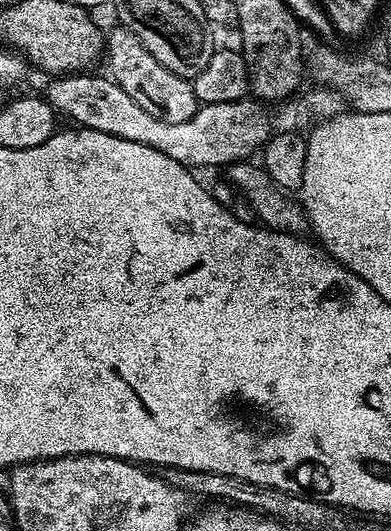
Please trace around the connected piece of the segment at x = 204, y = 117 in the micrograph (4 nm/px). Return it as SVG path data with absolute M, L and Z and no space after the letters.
M95 72L52 77L45 91L52 108L62 117L64 114L72 118L76 127L105 132L121 140L133 140L137 144L157 148L157 152L165 152L165 156L188 168L226 168L233 162L250 159L254 150L262 151L266 147L267 139L273 133L271 118L267 115L268 107L251 96L221 104L200 105L189 120L181 120L181 124L169 124L165 120L157 120L157 116L149 116L149 112L145 112L137 100L132 100L114 78L102 78L99 74L91 73Z

